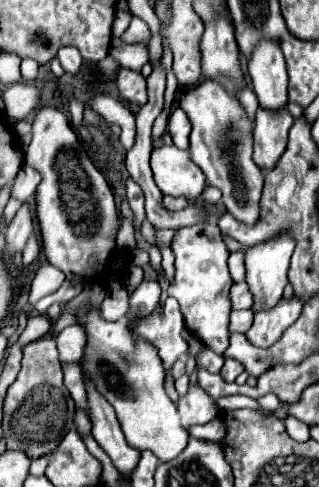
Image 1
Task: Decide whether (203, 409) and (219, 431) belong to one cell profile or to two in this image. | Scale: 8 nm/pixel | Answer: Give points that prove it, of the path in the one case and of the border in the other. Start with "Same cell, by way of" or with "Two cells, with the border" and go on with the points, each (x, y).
Two cells, with the border (188, 429), (192, 427), (192, 425), (206, 424), (207, 422), (213, 420), (213, 418), (216, 418), (218, 415), (221, 415)

